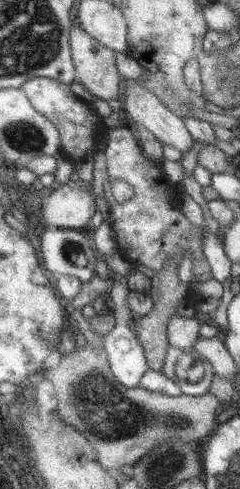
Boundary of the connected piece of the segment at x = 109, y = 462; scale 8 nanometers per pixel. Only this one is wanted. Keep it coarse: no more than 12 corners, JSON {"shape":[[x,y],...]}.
{"shape":[[87,344],[42,370],[103,470],[203,442],[221,405],[113,377]]}

